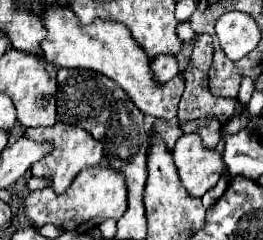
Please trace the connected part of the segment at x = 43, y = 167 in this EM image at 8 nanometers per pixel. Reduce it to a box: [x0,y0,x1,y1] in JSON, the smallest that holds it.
[26,122,104,194]

